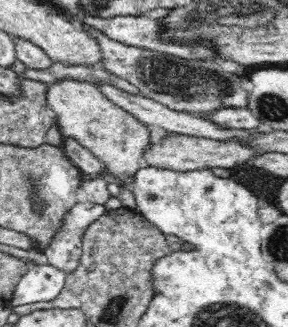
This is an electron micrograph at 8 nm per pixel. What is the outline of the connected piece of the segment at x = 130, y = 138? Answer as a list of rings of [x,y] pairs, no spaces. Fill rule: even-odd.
[[[65,80],[65,82],[55,82],[49,85],[47,105],[55,111],[57,125],[63,138],[71,138],[87,148],[103,164],[104,172],[117,178],[122,189],[132,189],[136,174],[141,169],[139,159],[151,143],[151,128],[148,125],[145,125],[141,119],[137,119],[127,109],[115,104],[115,101],[109,99],[97,85],[88,82]]]

